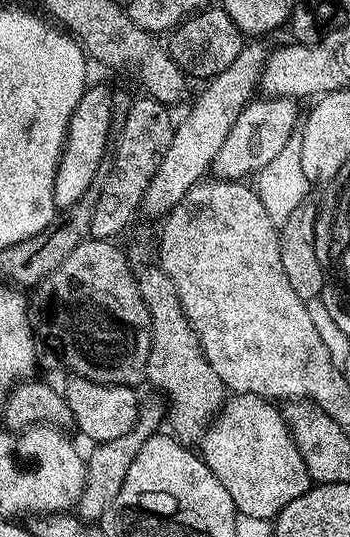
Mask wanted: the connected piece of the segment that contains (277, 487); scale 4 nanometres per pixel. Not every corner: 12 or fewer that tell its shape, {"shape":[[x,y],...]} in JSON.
{"shape":[[227,397],[200,443],[235,510],[271,520],[312,485],[283,411]]}

